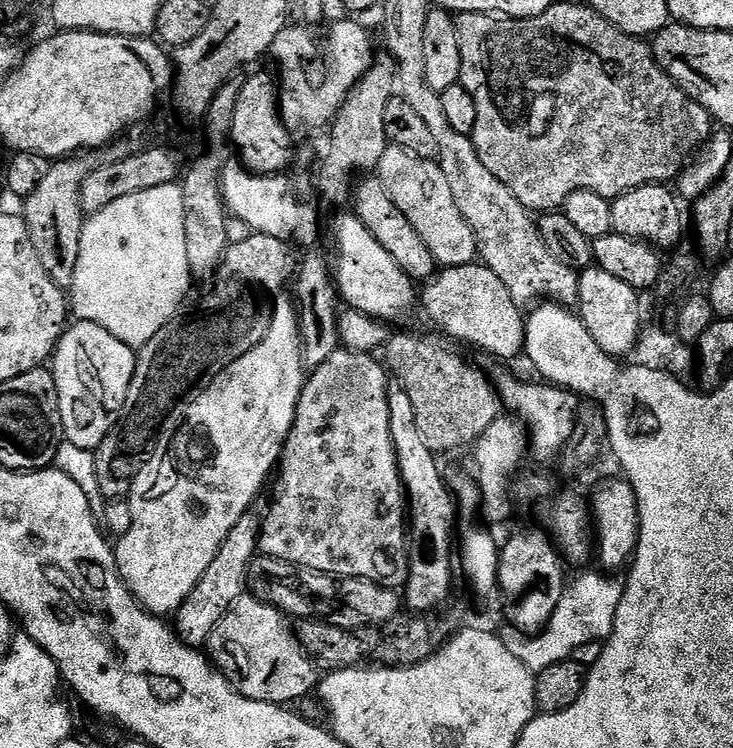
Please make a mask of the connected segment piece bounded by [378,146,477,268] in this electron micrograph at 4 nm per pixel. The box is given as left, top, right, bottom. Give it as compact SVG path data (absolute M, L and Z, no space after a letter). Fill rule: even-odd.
M389 146L380 159L378 175L394 206L406 214L410 226L414 226L418 238L422 238L437 265L453 268L471 264L477 259L474 234L468 228L466 218L462 218L454 194L450 194L446 174L442 174L436 160L423 160L406 150Z

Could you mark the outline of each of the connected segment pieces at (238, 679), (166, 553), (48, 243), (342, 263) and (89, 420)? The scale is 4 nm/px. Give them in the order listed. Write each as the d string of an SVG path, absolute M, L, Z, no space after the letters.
M254 594L238 597L226 610L210 634L206 652L232 687L251 700L292 706L295 700L317 691L318 669L297 640L289 617Z
M296 318L276 320L272 325L269 323L265 327L264 337L253 348L246 350L246 354L242 354L233 364L226 366L224 371L218 373L209 384L203 385L195 394L189 395L187 399L176 405L166 426L160 431L160 441L152 451L152 457L144 463L142 470L132 479L132 490L128 493L126 501L130 508L130 518L133 521L130 530L127 530L126 534L119 537L114 544L116 571L120 573L120 579L124 581L124 585L131 592L132 599L142 605L144 611L161 618L167 617L167 612L168 615L176 613L182 606L184 599L190 594L190 590L194 590L194 586L198 586L198 578L202 578L202 574L206 574L206 570L210 567L210 562L214 562L214 554L218 554L218 546L222 546L222 542L226 542L226 534L230 534L234 522L238 522L238 518L242 518L242 514L250 511L255 505L252 503L255 502L256 495L263 488L265 491L274 469L280 463L280 451L284 449L286 438L292 429L298 398L304 389L305 379L306 369L300 358L300 321Z
M113 142L99 150L85 150L52 162L46 178L38 182L37 188L23 201L22 215L28 227L30 242L34 242L34 254L38 254L42 270L46 270L48 277L62 289L71 289L72 275L78 262L80 239L86 219L86 214L80 209L82 182L86 182L95 168L113 164L130 155L130 148L120 143L124 142Z
M355 214L338 217L332 224L332 232L336 235L334 279L341 301L351 311L371 316L373 320L389 322L398 319L414 304L414 281L401 270L398 262L394 262L394 258L390 258L390 254L386 254L386 250L382 250L382 246L378 246L378 238L362 226Z
M76 320L71 326L65 327L64 335L56 344L55 353L50 360L50 371L58 390L63 439L82 448L99 448L106 434L116 425L116 419L120 417L135 369L136 352L126 342L114 338L110 330L102 330L102 326L85 320Z

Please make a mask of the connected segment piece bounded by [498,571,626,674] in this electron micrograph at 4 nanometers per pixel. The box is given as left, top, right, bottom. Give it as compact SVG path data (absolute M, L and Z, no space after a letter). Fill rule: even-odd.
M596 572L580 574L565 585L563 596L559 599L551 620L535 636L526 636L509 624L504 626L503 631L499 631L498 635L506 650L532 673L537 674L556 663L571 659L574 650L589 642L607 641L613 632L614 618L617 617L622 594L625 593L626 578L620 574Z

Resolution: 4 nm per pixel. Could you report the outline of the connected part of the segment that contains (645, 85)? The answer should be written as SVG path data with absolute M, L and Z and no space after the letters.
M554 2L542 14L525 20L497 18L486 12L462 12L455 17L455 21L458 50L461 54L459 83L474 100L474 110L477 111L471 134L474 150L478 152L478 158L482 158L486 170L490 170L490 174L494 174L494 178L498 178L498 182L502 182L502 186L506 186L510 194L514 194L514 198L518 198L518 202L522 202L522 206L526 206L533 214L563 209L568 196L575 191L596 192L612 202L632 188L675 181L698 146L703 145L714 131L714 121L707 110L691 100L684 90L664 73L651 47L641 37L618 30L618 26L602 18L602 14L598 14L587 3Z

